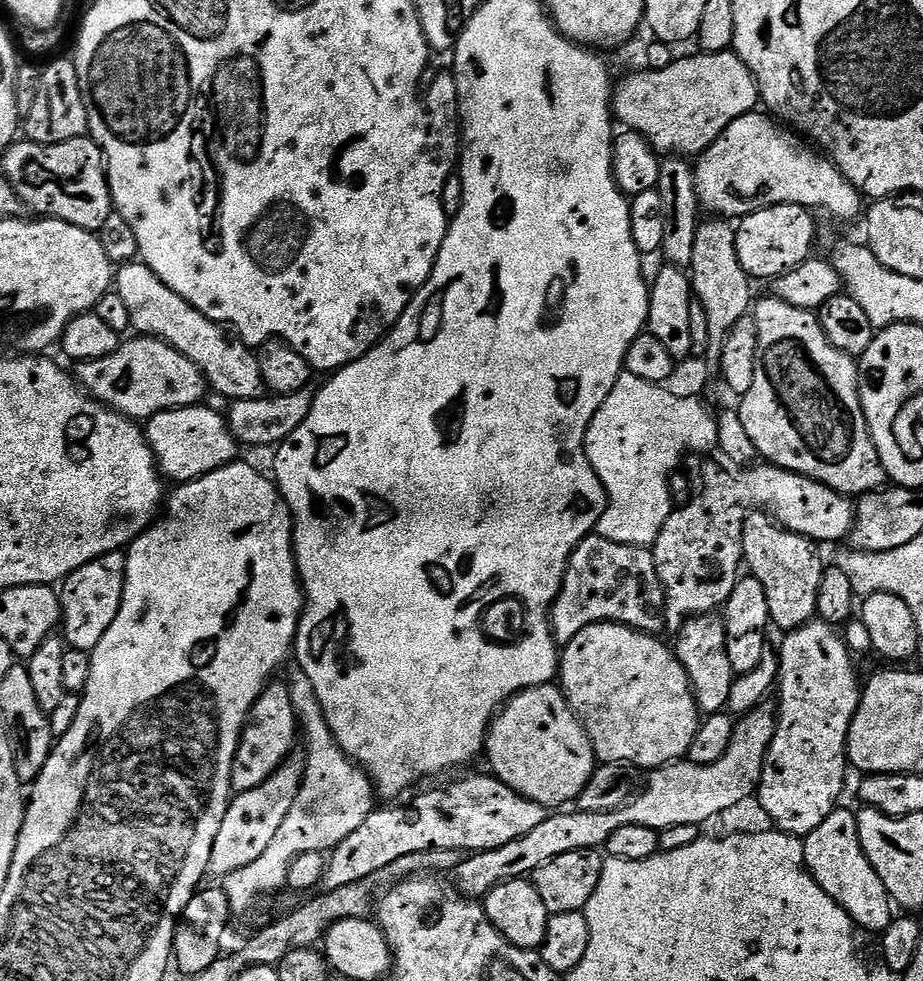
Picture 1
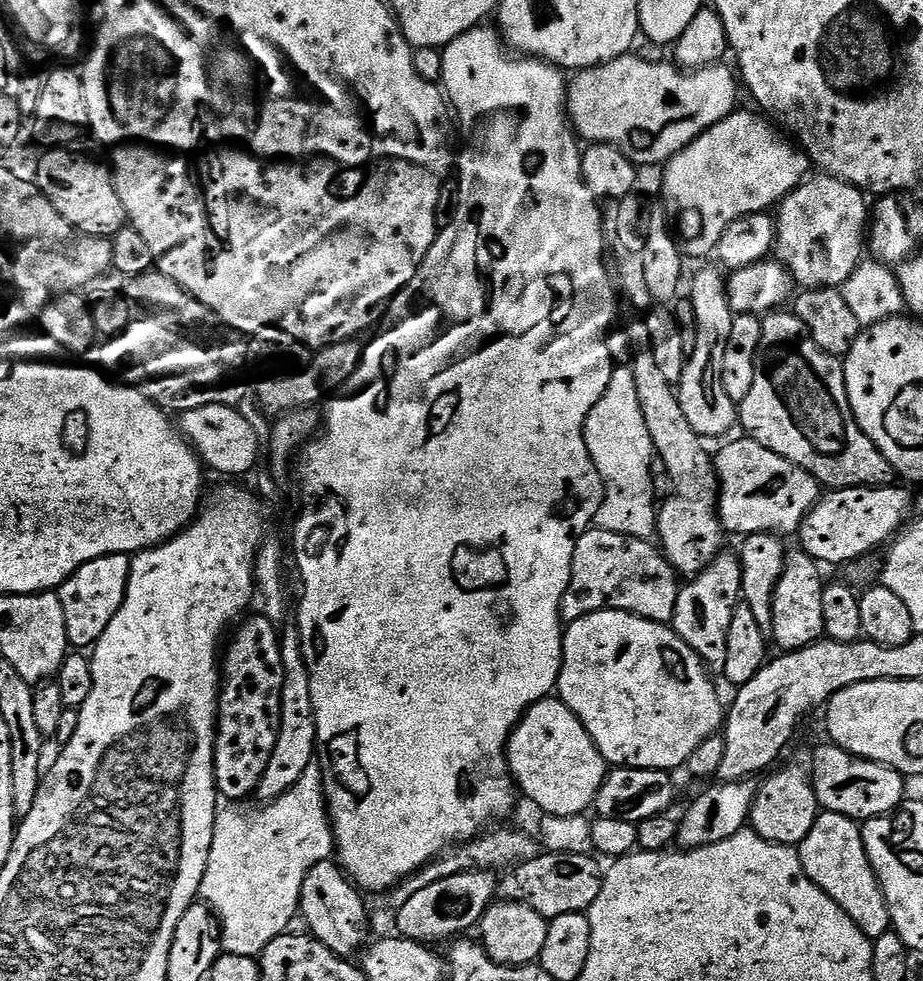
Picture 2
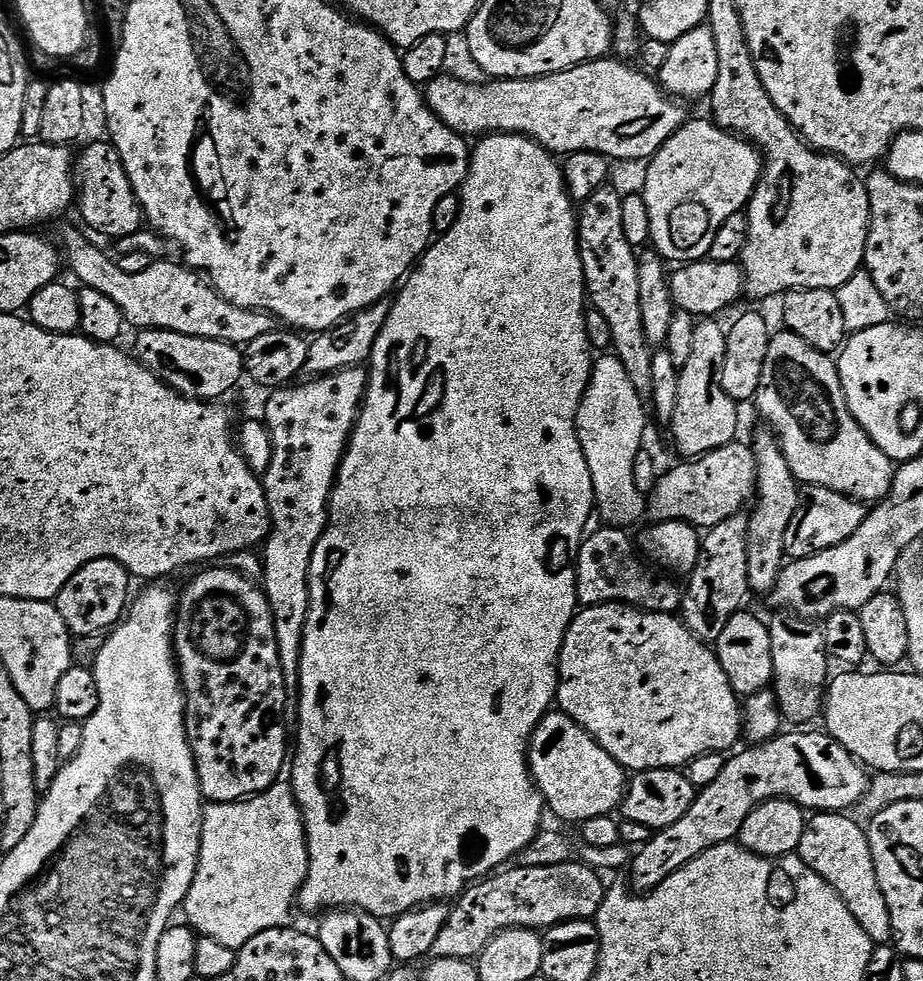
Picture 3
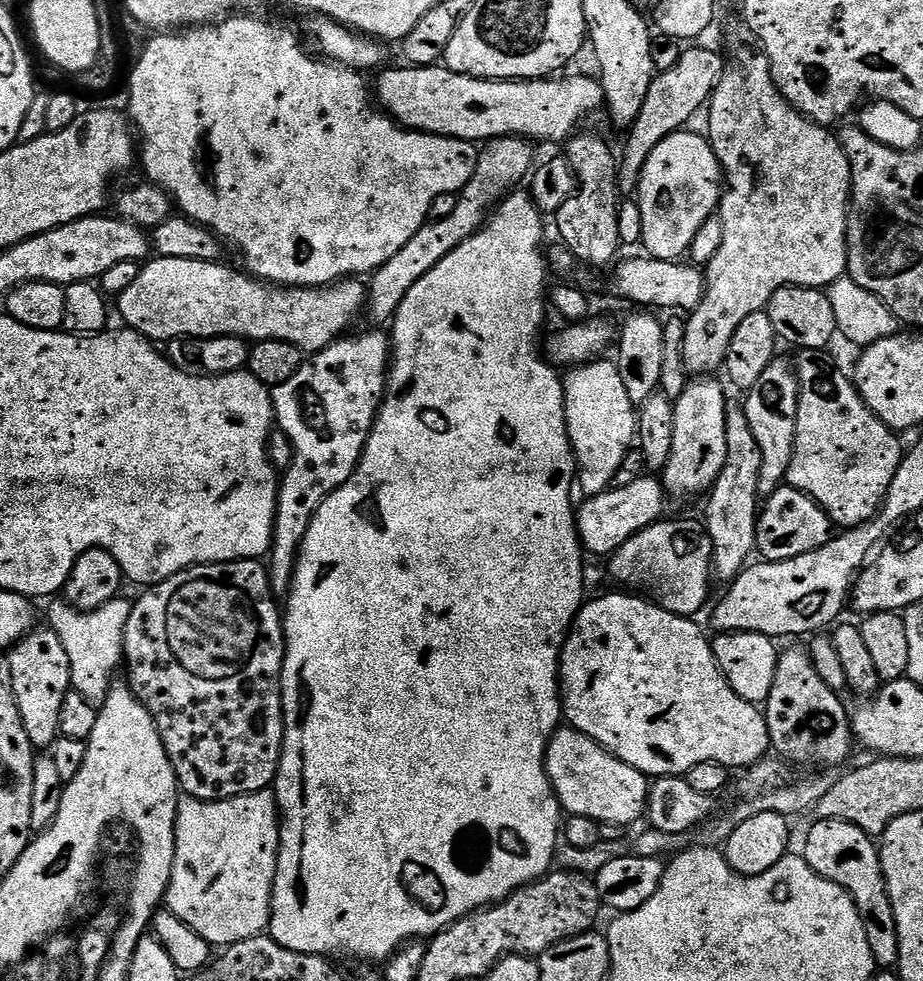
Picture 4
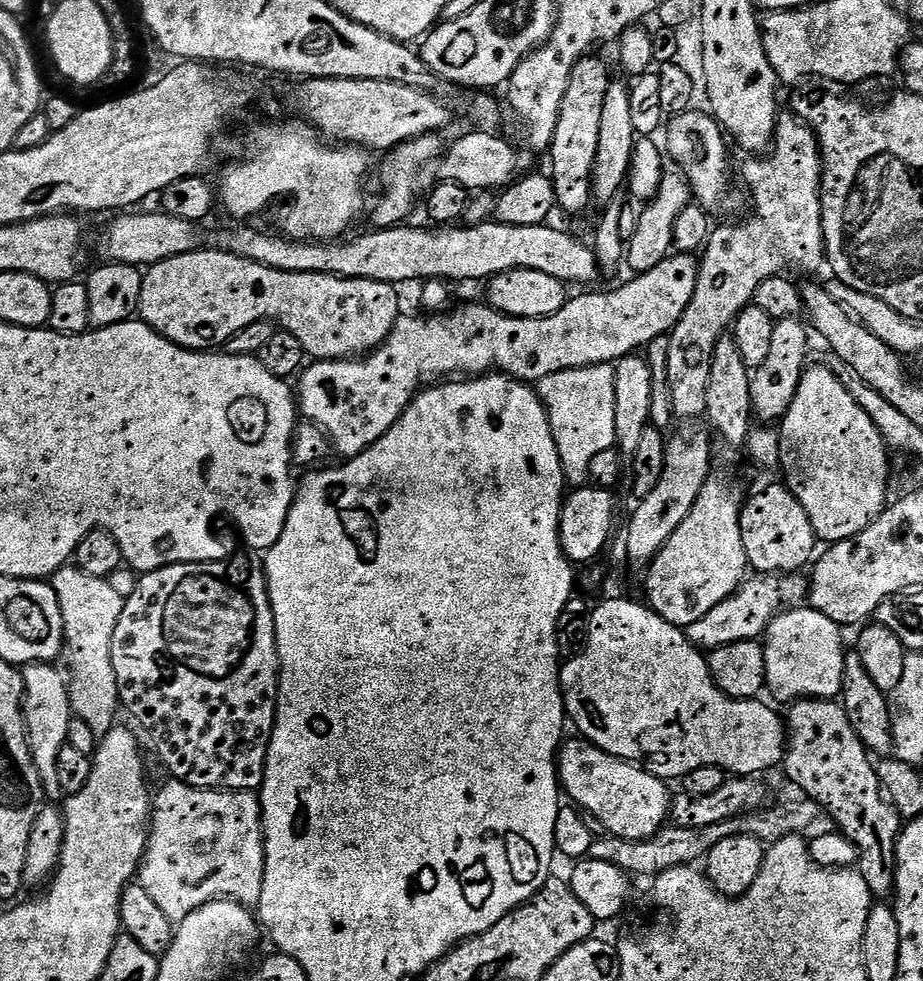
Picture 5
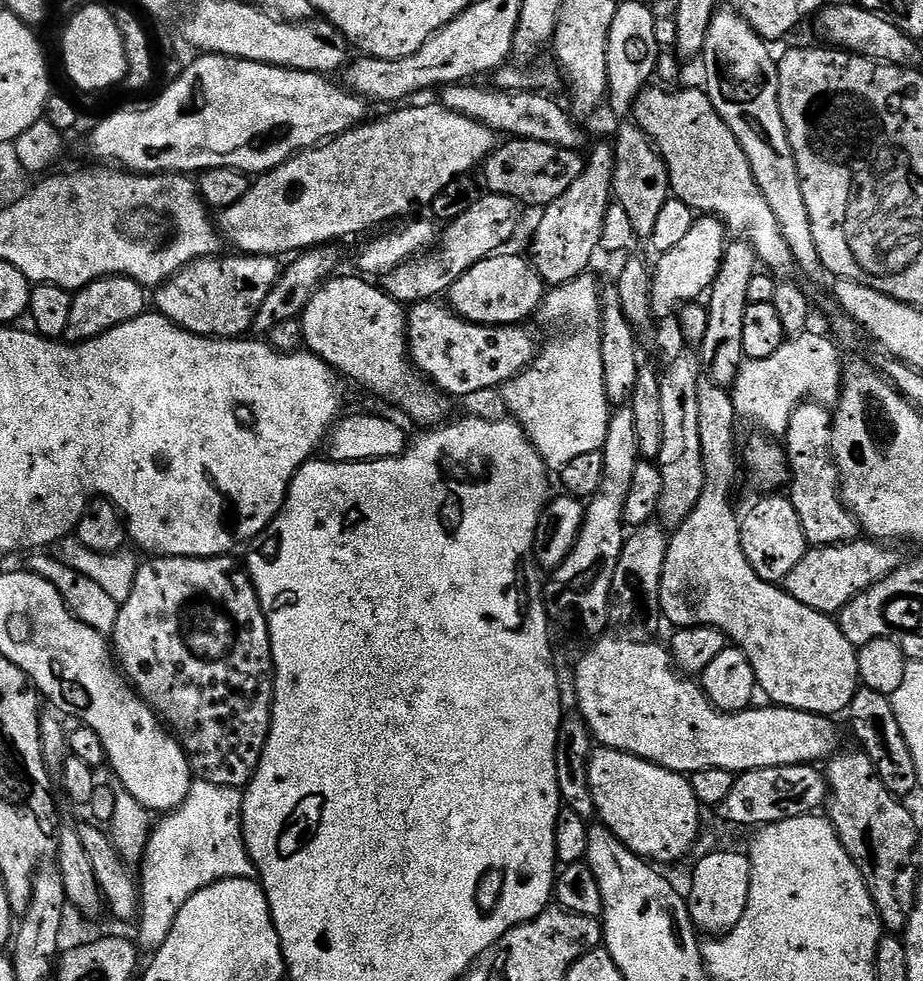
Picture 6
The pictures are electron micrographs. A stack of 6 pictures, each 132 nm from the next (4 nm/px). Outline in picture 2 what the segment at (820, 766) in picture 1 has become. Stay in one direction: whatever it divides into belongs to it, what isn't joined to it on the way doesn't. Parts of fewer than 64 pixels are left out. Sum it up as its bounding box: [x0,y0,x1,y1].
[750,767,822,846]

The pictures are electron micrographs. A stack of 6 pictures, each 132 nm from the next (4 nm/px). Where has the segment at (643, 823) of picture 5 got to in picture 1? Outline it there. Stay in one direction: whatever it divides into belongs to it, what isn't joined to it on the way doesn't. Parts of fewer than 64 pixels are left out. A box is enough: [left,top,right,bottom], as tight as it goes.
[487,683,598,810]

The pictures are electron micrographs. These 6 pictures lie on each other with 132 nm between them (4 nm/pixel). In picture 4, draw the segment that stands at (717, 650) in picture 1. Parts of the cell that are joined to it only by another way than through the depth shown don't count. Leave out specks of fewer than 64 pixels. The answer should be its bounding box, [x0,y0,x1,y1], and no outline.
[702,403,762,582]

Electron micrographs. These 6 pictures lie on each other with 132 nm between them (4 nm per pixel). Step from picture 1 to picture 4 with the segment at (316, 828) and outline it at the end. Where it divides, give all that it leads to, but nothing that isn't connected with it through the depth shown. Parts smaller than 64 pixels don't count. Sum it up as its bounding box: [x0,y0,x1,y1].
[166,790,280,946]

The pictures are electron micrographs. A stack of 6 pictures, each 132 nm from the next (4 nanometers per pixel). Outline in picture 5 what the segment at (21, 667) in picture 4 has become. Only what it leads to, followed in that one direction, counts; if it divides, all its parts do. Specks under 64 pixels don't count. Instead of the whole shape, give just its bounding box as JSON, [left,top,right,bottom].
[23,662,73,797]

